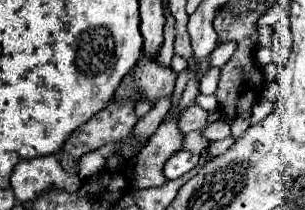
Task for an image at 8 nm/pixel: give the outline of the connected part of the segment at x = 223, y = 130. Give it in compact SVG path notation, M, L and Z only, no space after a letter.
M214 122L214 124L210 124L206 130L204 130L204 138L206 140L210 140L210 142L214 142L214 140L222 140L222 138L226 138L230 134L230 124L224 124L224 122Z

